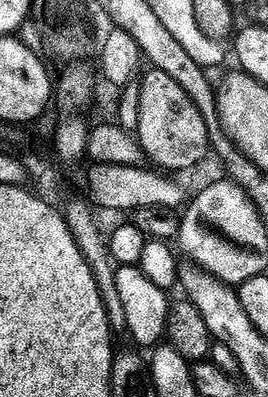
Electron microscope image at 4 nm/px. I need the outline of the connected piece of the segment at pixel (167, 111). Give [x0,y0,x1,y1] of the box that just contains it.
[135,71,211,174]

